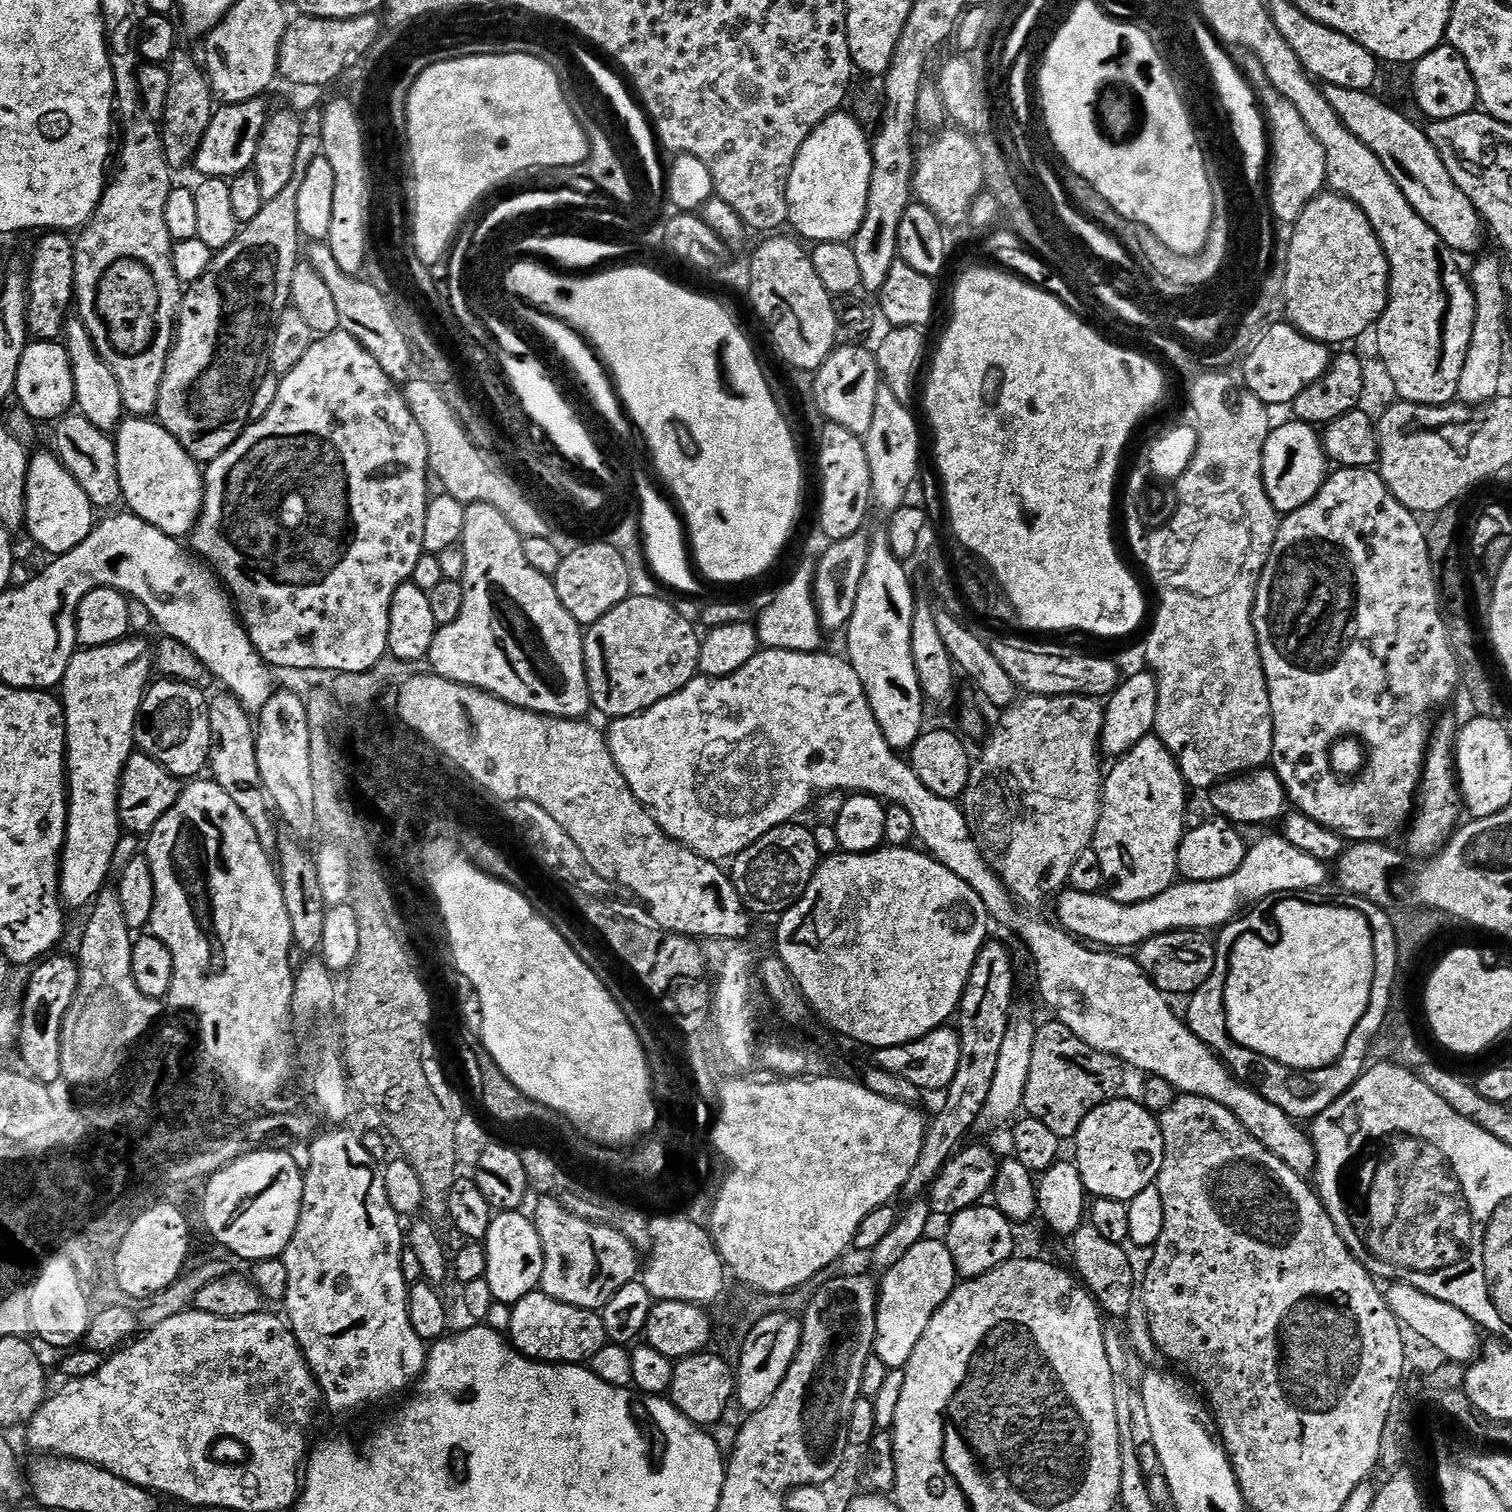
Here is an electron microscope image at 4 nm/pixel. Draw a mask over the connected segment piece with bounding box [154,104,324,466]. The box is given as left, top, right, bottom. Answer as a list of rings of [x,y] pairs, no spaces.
[[[317,104],[305,113],[302,112],[300,117],[298,151],[289,185],[277,198],[265,201],[258,216],[245,223],[243,228],[237,231],[235,239],[213,255],[206,274],[202,274],[202,278],[187,285],[180,298],[180,311],[176,314],[176,331],[172,349],[168,352],[166,370],[158,386],[158,402],[154,416],[201,466],[211,464],[223,452],[230,450],[230,446],[234,446],[234,442],[248,427],[250,417],[253,415],[252,391],[257,388],[265,372],[267,374],[269,371],[276,323],[292,299],[292,279],[302,256],[297,226],[298,191],[314,158],[323,153],[324,109]]]

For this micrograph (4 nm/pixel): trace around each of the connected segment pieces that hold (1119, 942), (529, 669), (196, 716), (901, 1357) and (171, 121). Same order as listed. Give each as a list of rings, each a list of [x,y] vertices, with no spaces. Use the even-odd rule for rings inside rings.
[[[1276,834],[1276,836],[1262,837],[1253,848],[1251,845],[1251,847],[1244,853],[1242,866],[1238,866],[1238,870],[1234,870],[1234,874],[1230,874],[1226,878],[1218,878],[1217,880],[1184,880],[1183,882],[1177,882],[1173,884],[1171,888],[1166,889],[1162,894],[1158,894],[1146,902],[1138,902],[1137,904],[1123,904],[1122,902],[1113,900],[1111,895],[1108,894],[1104,894],[1104,896],[1095,896],[1092,892],[1072,892],[1073,890],[1065,890],[1059,893],[1058,900],[1060,900],[1060,905],[1057,906],[1056,912],[1060,915],[1060,920],[1058,919],[1059,927],[1063,928],[1065,932],[1069,932],[1071,936],[1075,936],[1077,940],[1087,942],[1088,944],[1098,943],[1100,944],[1101,949],[1104,950],[1132,950],[1137,946],[1146,943],[1148,939],[1152,939],[1156,935],[1165,935],[1167,932],[1191,932],[1193,930],[1209,930],[1208,928],[1220,930],[1239,917],[1245,909],[1249,906],[1256,905],[1260,900],[1270,898],[1271,895],[1282,894],[1283,892],[1308,894],[1306,892],[1312,892],[1315,888],[1322,887],[1327,880],[1330,880],[1330,868],[1325,861],[1319,860],[1318,858],[1310,858],[1310,854],[1298,850],[1298,846],[1290,846],[1290,842],[1286,842],[1282,834]]]
[[[470,504],[464,509],[464,533],[460,535],[460,544],[465,552],[465,574],[462,579],[463,587],[472,590],[459,601],[460,613],[456,616],[456,621],[450,623],[446,628],[446,636],[437,634],[434,642],[430,646],[426,659],[432,664],[432,671],[442,679],[452,680],[454,683],[464,684],[467,688],[478,688],[481,692],[488,692],[491,696],[496,696],[499,700],[504,700],[515,708],[525,708],[528,712],[541,712],[544,716],[556,716],[559,720],[579,720],[587,717],[592,708],[592,698],[588,694],[588,675],[584,669],[584,638],[585,633],[582,626],[562,606],[562,598],[558,598],[558,590],[553,577],[544,576],[538,570],[530,566],[526,560],[526,553],[523,550],[525,537],[512,525],[498,510],[489,504]]]
[[[157,679],[140,703],[135,747],[151,760],[157,760],[169,774],[181,781],[188,782],[199,777],[203,773],[200,771],[209,767],[209,756],[214,745],[209,703],[209,697],[195,684]]]
[[[927,1238],[917,1242],[902,1255],[901,1260],[889,1270],[883,1273],[884,1281],[878,1284],[878,1311],[876,1313],[876,1343],[874,1345],[875,1359],[881,1360],[888,1370],[900,1370],[908,1363],[908,1359],[914,1354],[914,1346],[922,1338],[930,1318],[950,1298],[950,1294],[956,1289],[958,1277],[954,1258],[950,1258],[950,1250],[947,1243],[942,1240],[929,1240]]]
[[[178,46],[174,49],[166,67],[170,78],[170,89],[164,107],[164,115],[160,118],[161,140],[169,167],[179,170],[187,163],[189,165],[195,157],[195,152],[212,121],[216,104],[211,84],[205,71],[200,67],[197,57],[195,60],[182,46]]]

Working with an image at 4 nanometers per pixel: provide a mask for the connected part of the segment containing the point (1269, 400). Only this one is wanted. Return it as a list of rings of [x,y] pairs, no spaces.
[[[1281,322],[1264,335],[1262,342],[1258,342],[1258,346],[1254,346],[1254,350],[1249,356],[1243,357],[1242,363],[1244,363],[1244,373],[1242,373],[1244,385],[1260,401],[1269,406],[1275,406],[1275,404],[1288,406],[1291,405],[1294,398],[1298,398],[1298,394],[1302,394],[1302,390],[1306,390],[1306,386],[1310,386],[1310,382],[1318,382],[1318,378],[1322,378],[1322,374],[1326,374],[1330,363],[1330,348],[1327,344],[1320,344],[1317,340],[1304,336],[1297,328],[1293,328],[1291,323]]]

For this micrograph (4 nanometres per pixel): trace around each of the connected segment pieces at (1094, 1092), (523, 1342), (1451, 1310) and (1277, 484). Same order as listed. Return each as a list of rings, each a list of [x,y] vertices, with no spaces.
[[[1057,1020],[1041,1023],[1035,1034],[1023,1111],[1045,1123],[1061,1140],[1073,1139],[1087,1114],[1121,1093],[1124,1072],[1123,1061],[1114,1055],[1096,1052],[1064,1023]]]
[[[544,1290],[531,1292],[526,1298],[519,1300],[517,1304],[511,1305],[510,1312],[512,1312],[512,1336],[510,1335],[512,1347],[530,1360],[539,1360],[541,1364],[578,1364],[584,1366],[602,1350],[604,1345],[609,1343],[604,1318],[599,1311],[567,1304],[555,1295],[547,1296]]]
[[[1395,1283],[1383,1289],[1384,1298],[1388,1301],[1390,1310],[1396,1315],[1397,1320],[1408,1332],[1420,1334],[1426,1338],[1431,1345],[1442,1350],[1446,1360],[1452,1364],[1467,1366],[1481,1355],[1481,1329],[1465,1312],[1458,1310],[1458,1306],[1450,1302],[1442,1302],[1409,1284]]]
[[[1295,418],[1289,424],[1280,424],[1269,431],[1262,454],[1262,474],[1266,494],[1277,513],[1287,514],[1306,506],[1322,490],[1330,475],[1330,459],[1324,451],[1321,433],[1313,425]]]

